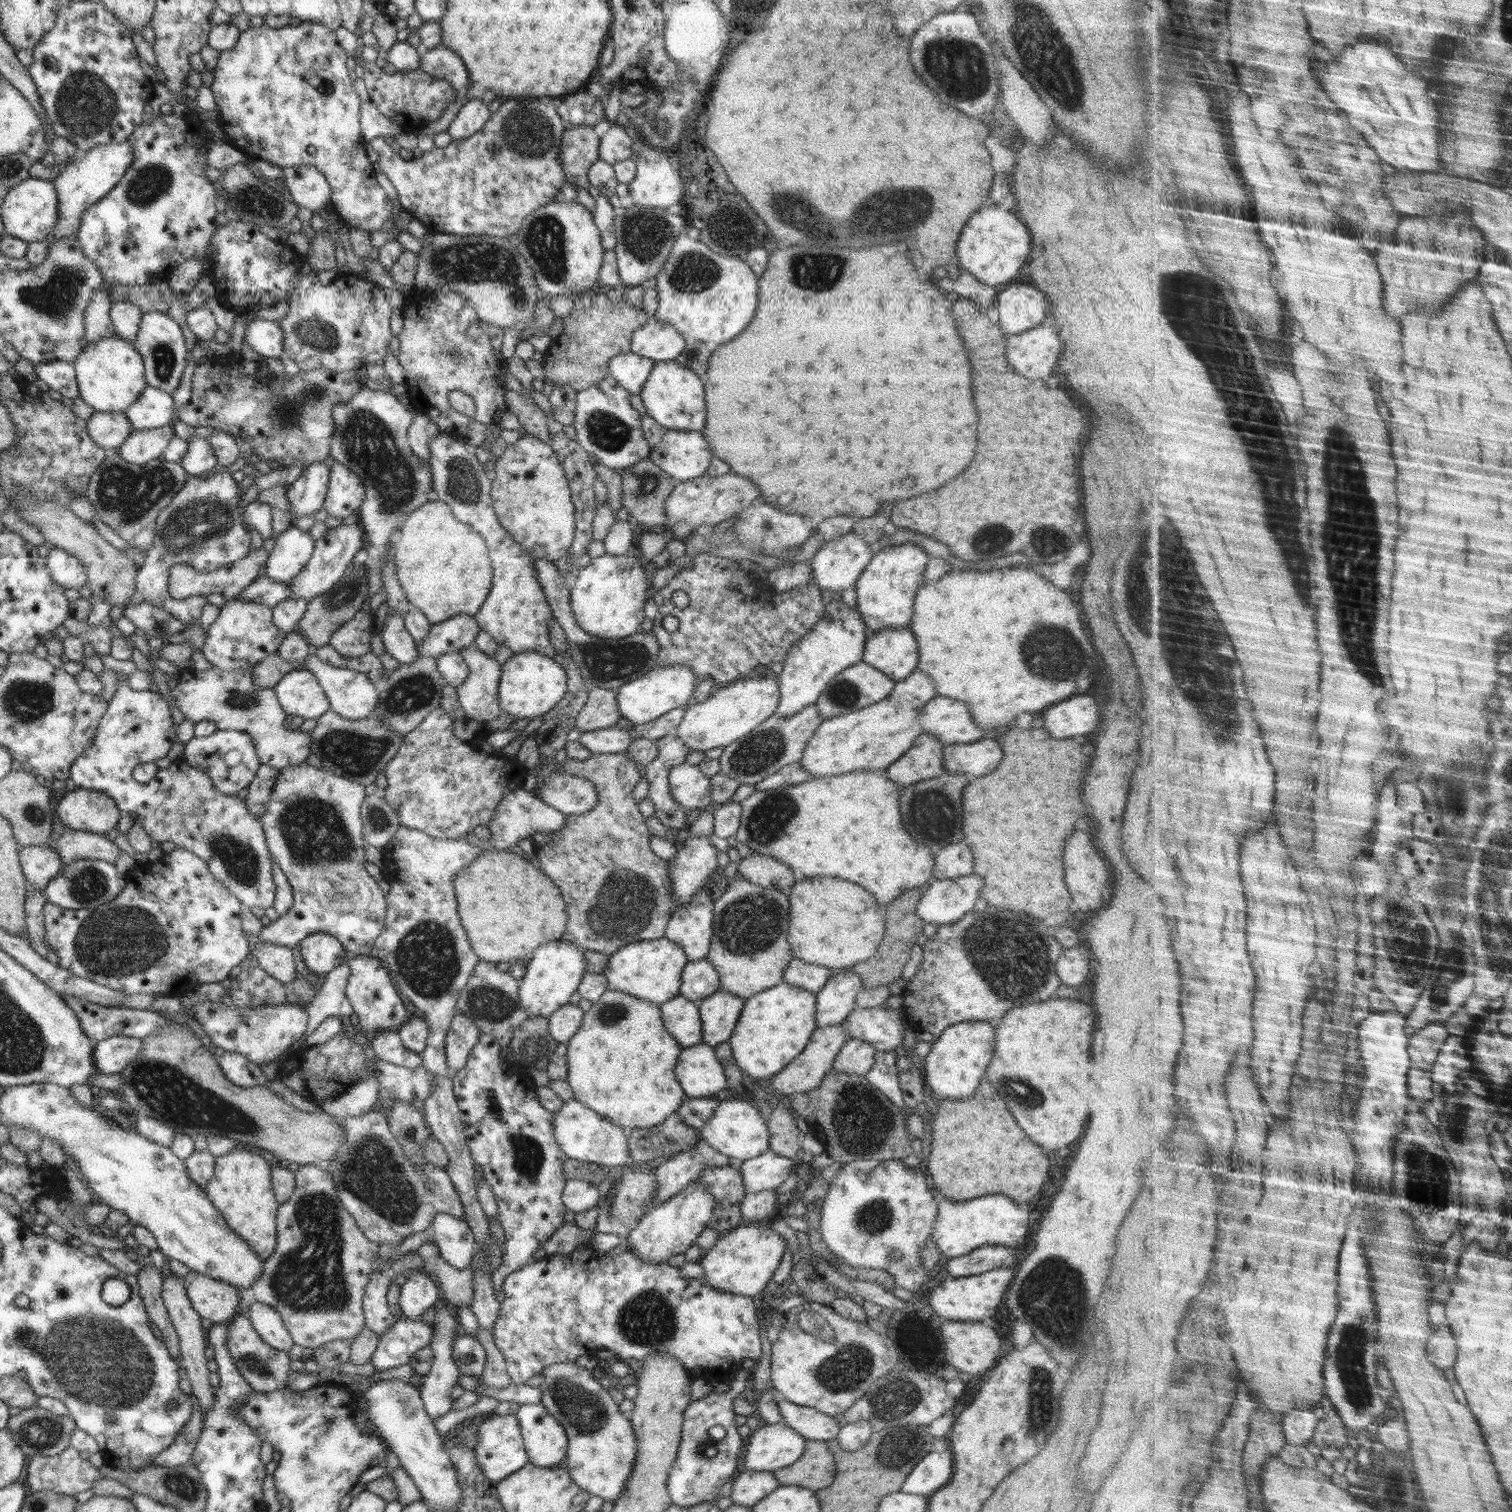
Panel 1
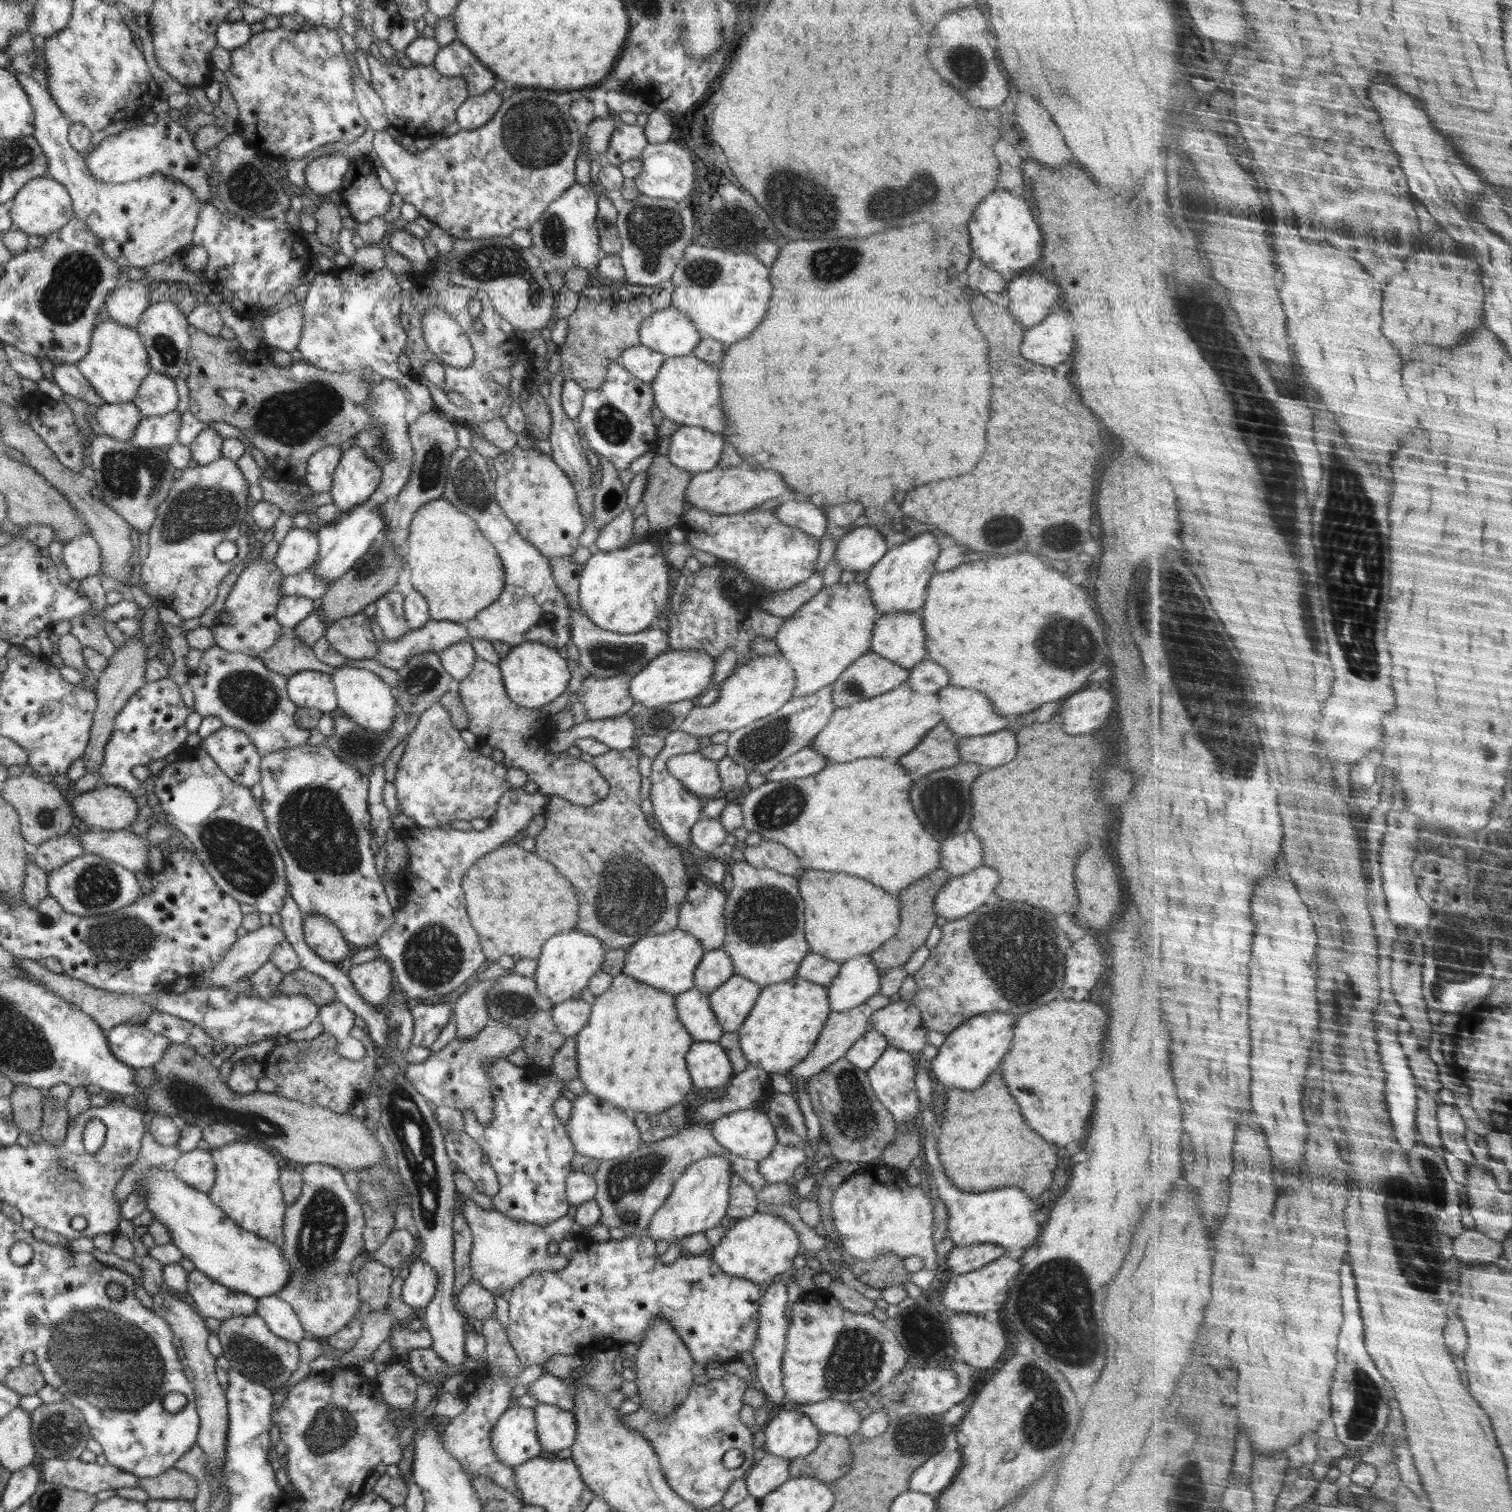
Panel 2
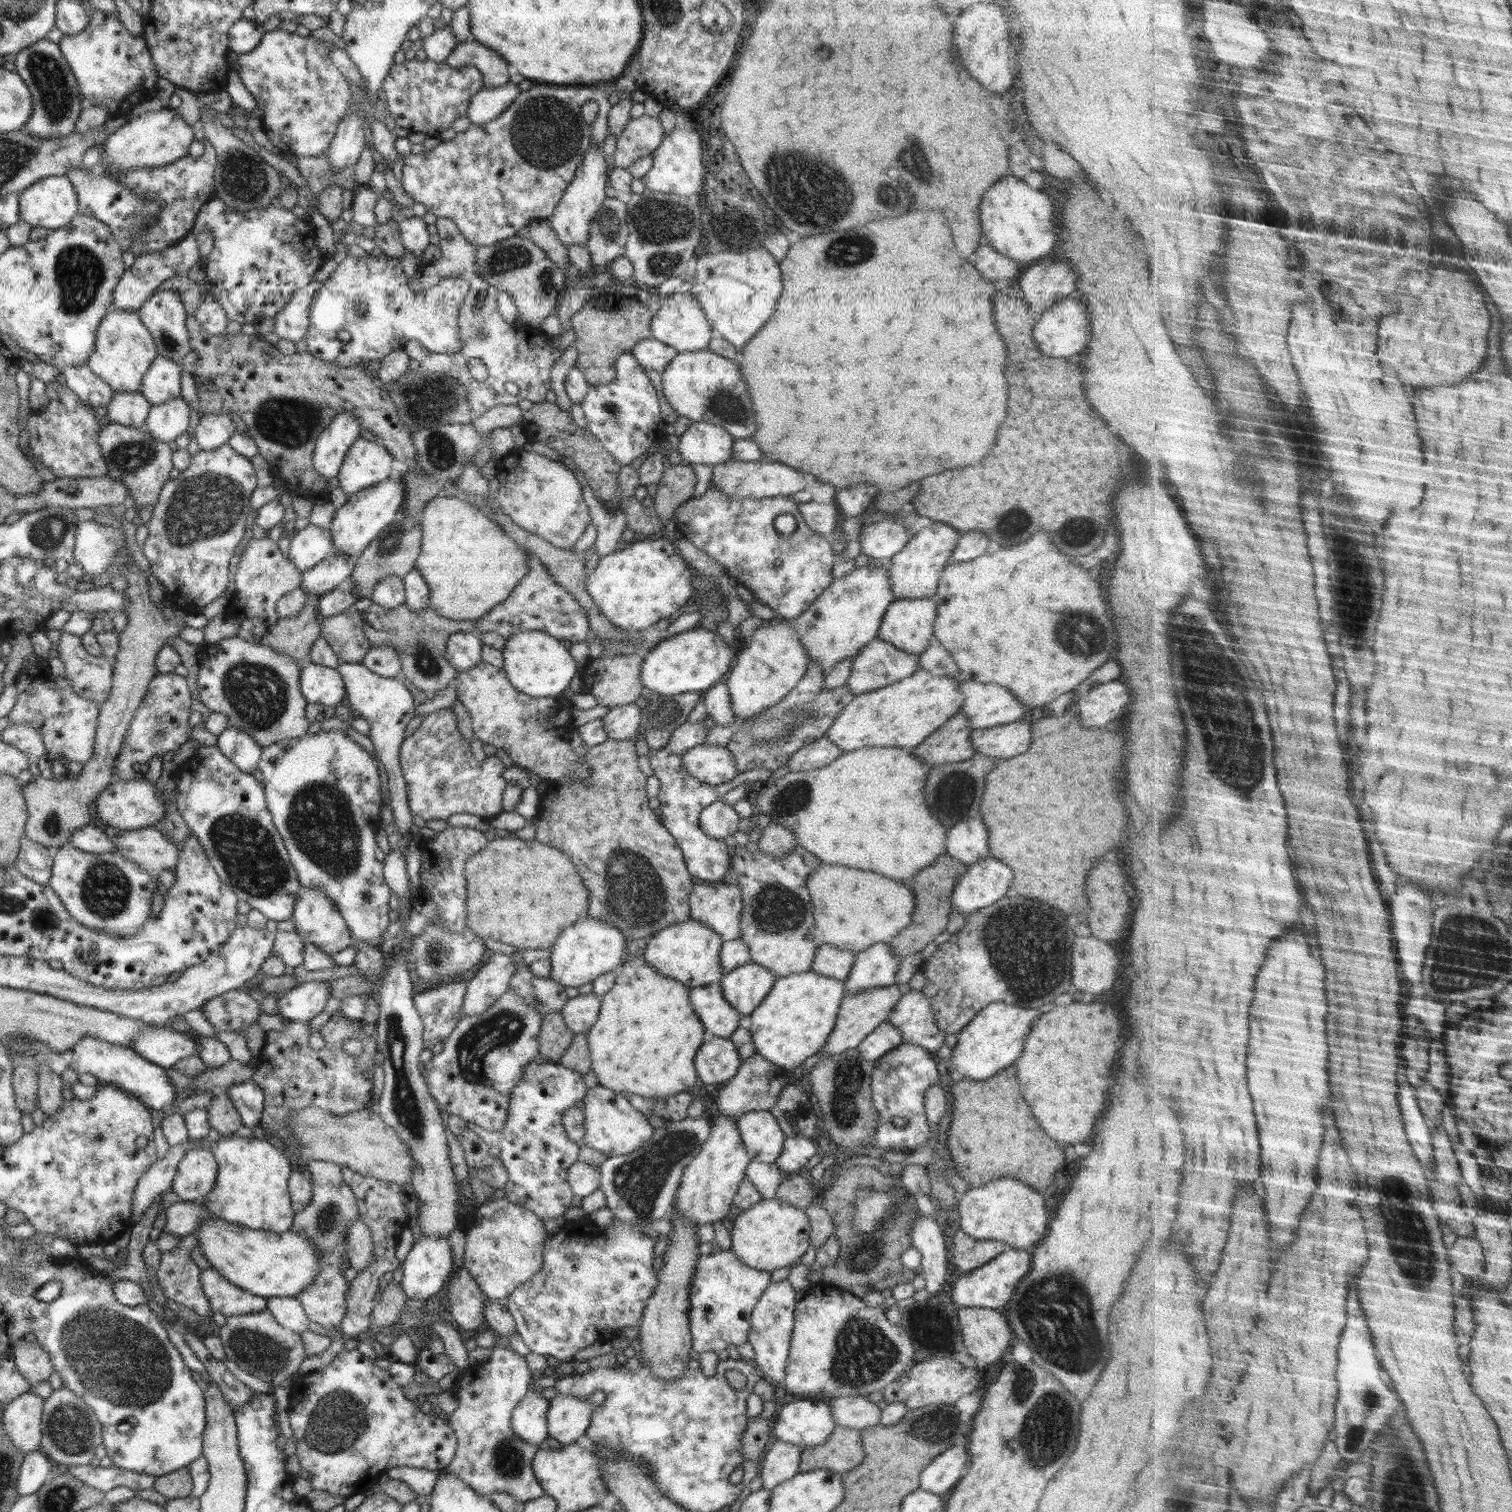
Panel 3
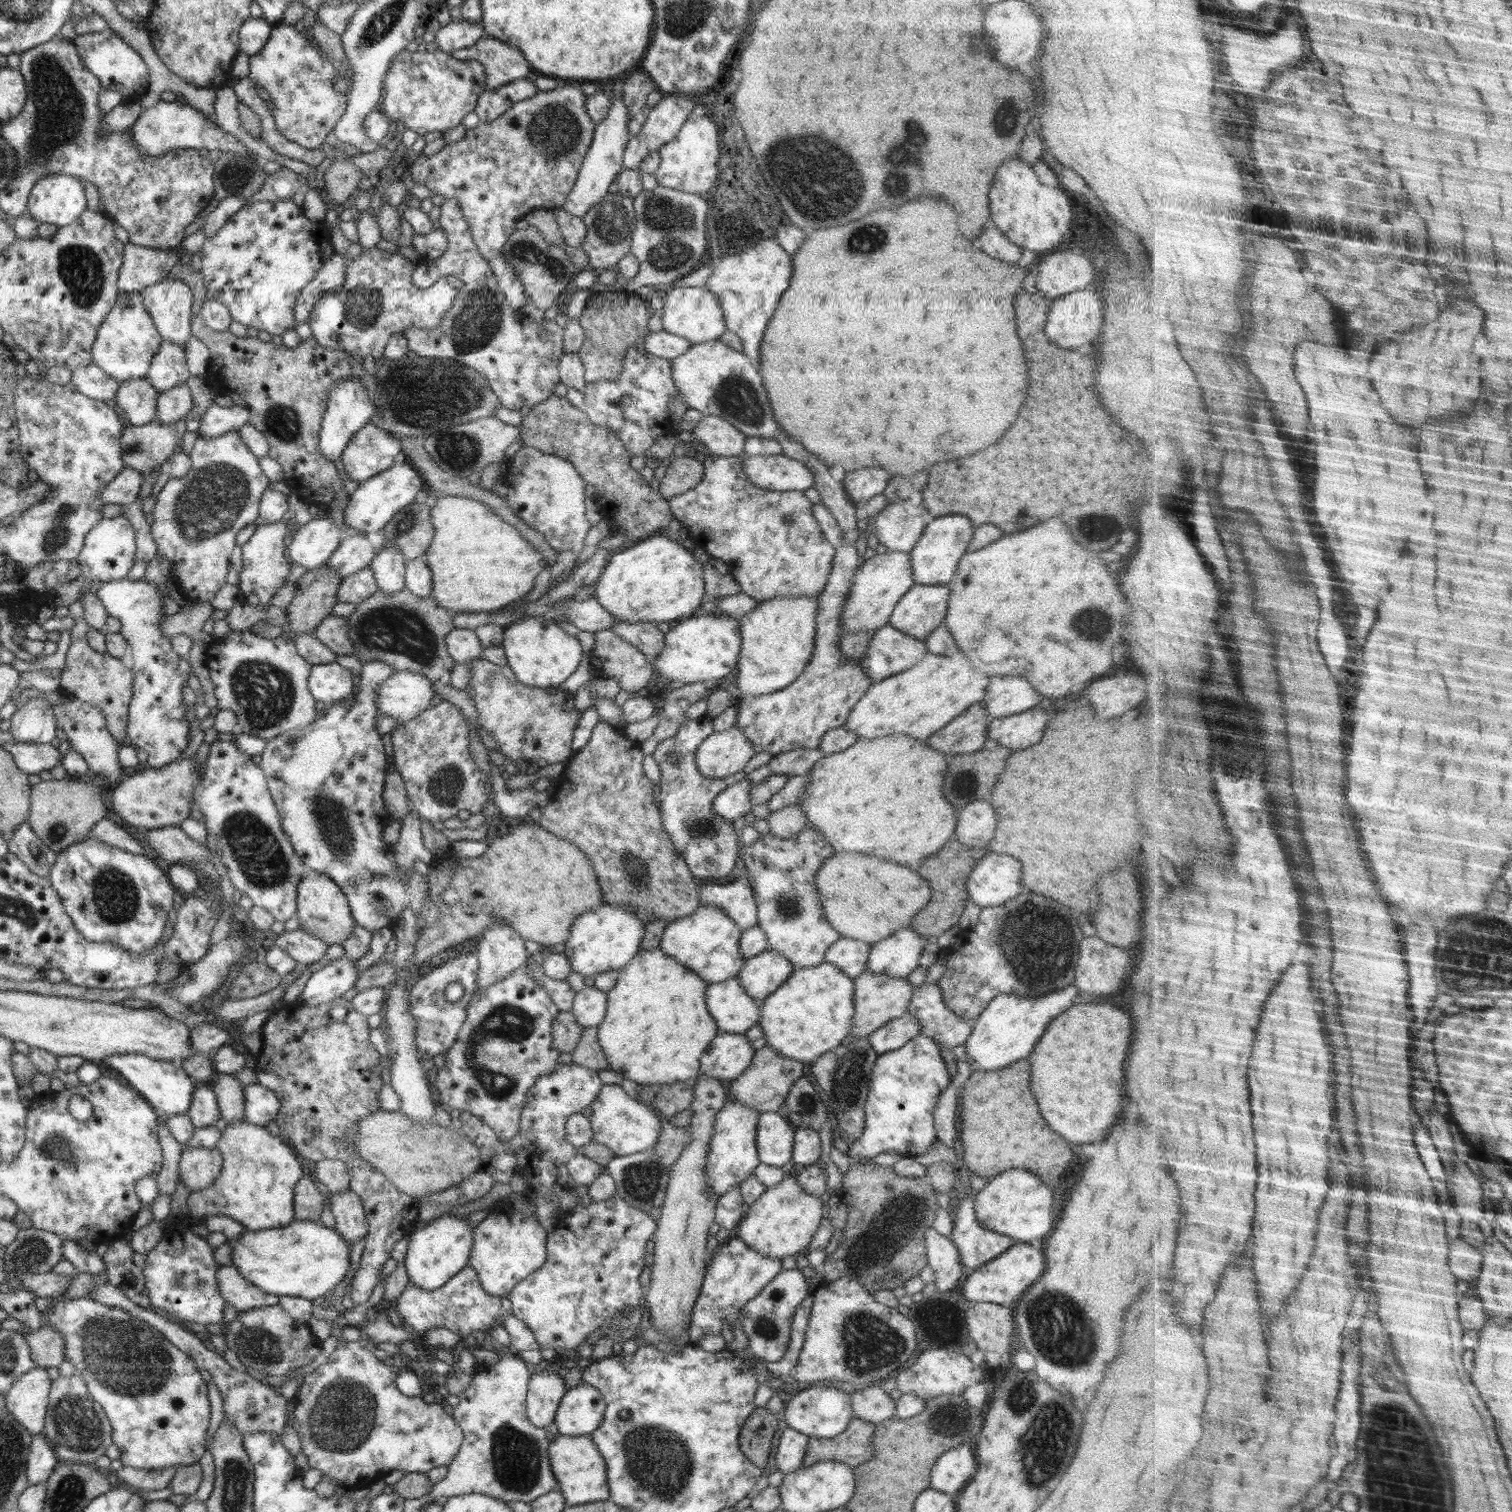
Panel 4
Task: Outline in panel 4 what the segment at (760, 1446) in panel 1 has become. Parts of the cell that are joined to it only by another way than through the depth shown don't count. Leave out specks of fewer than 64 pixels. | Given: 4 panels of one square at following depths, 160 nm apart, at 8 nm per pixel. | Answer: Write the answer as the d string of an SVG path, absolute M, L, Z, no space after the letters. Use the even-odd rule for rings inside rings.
M812 1386L797 1393L792 1400L785 1402L784 1420L792 1430L804 1432L808 1436L832 1438L843 1433L853 1416L851 1394L836 1387Z

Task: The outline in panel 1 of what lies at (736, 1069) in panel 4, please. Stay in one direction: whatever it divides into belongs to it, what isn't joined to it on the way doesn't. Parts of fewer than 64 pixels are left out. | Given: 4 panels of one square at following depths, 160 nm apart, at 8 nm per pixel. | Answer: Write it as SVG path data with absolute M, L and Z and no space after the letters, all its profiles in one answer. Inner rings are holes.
M704 1042L679 1052L675 1077L690 1099L715 1098L717 1092L728 1088L724 1068L715 1055L715 1047Z

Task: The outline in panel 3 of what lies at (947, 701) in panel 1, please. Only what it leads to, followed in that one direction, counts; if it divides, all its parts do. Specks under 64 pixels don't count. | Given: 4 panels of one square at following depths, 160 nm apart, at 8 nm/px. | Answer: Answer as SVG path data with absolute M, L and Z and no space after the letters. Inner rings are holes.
M959 682L959 691L959 711L965 714L972 729L1010 724L1030 713L1031 708L1024 706L1005 686Z

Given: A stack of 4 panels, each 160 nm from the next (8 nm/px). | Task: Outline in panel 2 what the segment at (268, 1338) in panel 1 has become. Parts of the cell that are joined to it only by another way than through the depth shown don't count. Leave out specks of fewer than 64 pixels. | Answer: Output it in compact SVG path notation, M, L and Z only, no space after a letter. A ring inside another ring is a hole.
M262 1296L256 1300L255 1315L264 1319L268 1329L276 1337L286 1341L300 1343L304 1339L304 1328L292 1305L274 1296Z

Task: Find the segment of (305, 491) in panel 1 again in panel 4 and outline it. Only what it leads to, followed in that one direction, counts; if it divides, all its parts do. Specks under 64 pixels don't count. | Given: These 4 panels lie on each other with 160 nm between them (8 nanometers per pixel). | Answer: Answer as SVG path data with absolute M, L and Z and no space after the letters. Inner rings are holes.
M358 377L338 380L328 395L328 404L321 419L318 449L320 449L324 459L334 462L341 457L348 442L352 441L354 434L371 420L376 409L369 400L364 383Z

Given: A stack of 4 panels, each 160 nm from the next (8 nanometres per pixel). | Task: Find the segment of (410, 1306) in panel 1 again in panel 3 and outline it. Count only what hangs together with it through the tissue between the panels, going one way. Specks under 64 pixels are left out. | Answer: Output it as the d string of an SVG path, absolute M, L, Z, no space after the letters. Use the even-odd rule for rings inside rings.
M422 1236L413 1244L410 1252L401 1264L404 1272L401 1286L407 1299L424 1302L442 1290L444 1283L454 1268L452 1249L447 1238L434 1238L433 1236Z

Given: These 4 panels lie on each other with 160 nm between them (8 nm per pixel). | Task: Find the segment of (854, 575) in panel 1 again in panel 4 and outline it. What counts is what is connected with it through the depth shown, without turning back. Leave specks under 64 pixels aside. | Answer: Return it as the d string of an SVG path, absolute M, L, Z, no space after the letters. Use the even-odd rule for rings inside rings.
M909 499L888 503L884 510L875 515L876 520L874 520L873 526L877 531L876 538L878 538L878 542L886 546L888 551L897 550L898 552L909 553L918 542L924 526L926 526L924 515L928 514L928 510L925 511L924 509L926 508L922 504L917 507L912 505Z

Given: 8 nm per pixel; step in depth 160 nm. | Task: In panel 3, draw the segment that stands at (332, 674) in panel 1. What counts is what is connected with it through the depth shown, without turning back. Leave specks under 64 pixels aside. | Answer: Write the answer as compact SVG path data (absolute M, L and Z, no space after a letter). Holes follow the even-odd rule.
M341 661L337 671L342 675L345 686L345 703L352 710L354 716L362 717L369 722L370 740L377 761L384 766L388 776L388 792L390 793L390 806L398 834L404 838L412 838L411 828L414 825L414 815L408 806L408 794L405 778L399 763L399 750L404 740L404 729L411 718L415 716L414 697L398 678L386 678L374 674L361 663Z

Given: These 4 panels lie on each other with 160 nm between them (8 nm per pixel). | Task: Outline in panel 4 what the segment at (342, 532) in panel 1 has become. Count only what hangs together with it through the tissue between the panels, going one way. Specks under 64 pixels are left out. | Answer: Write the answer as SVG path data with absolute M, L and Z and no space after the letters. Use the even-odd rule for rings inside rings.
M400 458L388 470L375 474L358 485L345 506L343 525L351 526L357 532L380 532L424 488L426 484L421 474L405 459Z

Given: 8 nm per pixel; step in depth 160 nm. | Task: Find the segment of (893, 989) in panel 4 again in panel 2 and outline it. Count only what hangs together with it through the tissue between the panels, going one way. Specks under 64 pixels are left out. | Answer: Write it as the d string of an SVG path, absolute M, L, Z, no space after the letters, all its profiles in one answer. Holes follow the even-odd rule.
M885 995L871 996L866 1002L845 1010L844 1012L832 1011L824 1023L815 1045L812 1050L806 1055L806 1058L801 1062L798 1062L796 1066L792 1067L788 1072L788 1078L805 1078L808 1080L818 1074L822 1069L830 1066L830 1064L836 1063L840 1058L843 1058L848 1052L848 1049L852 1046L853 1042L856 1042L857 1038L866 1034L869 1028L869 1018L873 1012L880 1010L891 1003L890 997Z

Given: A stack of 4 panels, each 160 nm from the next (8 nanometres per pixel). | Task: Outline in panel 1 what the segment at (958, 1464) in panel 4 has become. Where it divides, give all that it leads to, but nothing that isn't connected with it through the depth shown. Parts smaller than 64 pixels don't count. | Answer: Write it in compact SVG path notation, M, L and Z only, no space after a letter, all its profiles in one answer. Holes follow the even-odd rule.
M930 1451L906 1477L902 1492L917 1494L928 1498L929 1495L944 1486L953 1473L953 1456L951 1452Z

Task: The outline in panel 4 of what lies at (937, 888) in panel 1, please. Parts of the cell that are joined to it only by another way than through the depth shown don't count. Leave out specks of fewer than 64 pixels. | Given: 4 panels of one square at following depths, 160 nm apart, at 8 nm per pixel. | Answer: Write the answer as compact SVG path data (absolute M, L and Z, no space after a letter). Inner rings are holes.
M990 851L970 868L971 873L967 878L968 899L980 907L995 907L1003 905L1007 900L1013 899L1022 892L1028 892L1026 886L1022 886L1022 866L1020 861L1004 854Z

